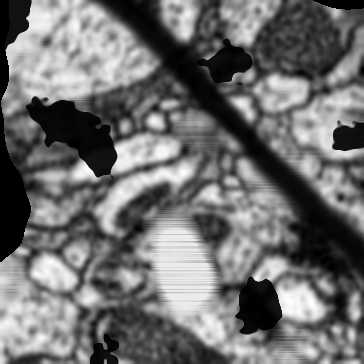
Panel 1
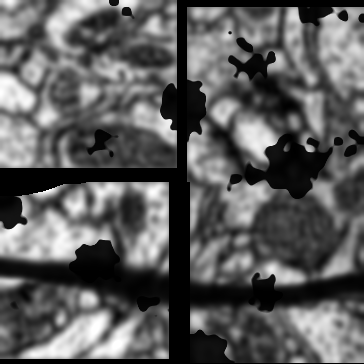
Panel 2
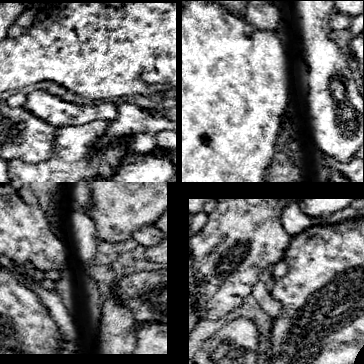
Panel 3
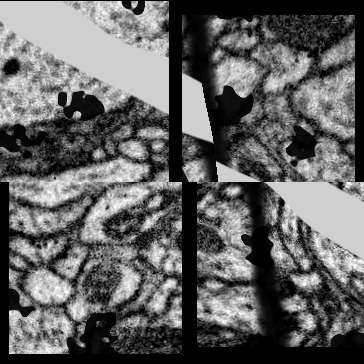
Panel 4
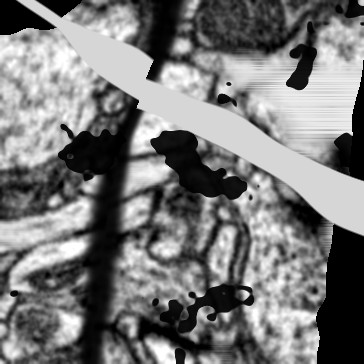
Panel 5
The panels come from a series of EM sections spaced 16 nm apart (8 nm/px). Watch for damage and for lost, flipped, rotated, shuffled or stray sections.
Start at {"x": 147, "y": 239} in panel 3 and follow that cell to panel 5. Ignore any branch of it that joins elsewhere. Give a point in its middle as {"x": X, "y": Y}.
{"x": 244, "y": 167}

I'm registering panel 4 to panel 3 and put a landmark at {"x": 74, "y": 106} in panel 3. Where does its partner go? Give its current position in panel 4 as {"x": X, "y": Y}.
{"x": 297, "y": 236}

